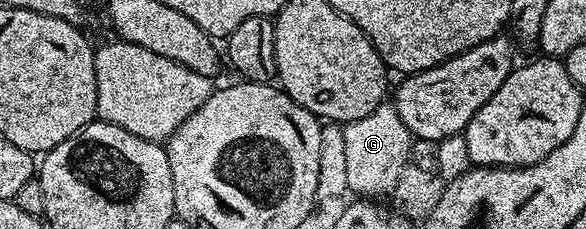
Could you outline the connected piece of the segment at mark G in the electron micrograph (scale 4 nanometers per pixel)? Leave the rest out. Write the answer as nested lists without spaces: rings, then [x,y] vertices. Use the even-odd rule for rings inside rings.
[[[384,102],[373,110],[373,114],[365,114],[365,118],[350,121],[343,128],[345,138],[345,174],[349,178],[349,189],[352,193],[363,198],[383,198],[383,195],[394,193],[398,180],[404,174],[409,164],[411,155],[411,143],[413,137],[411,131],[401,122],[397,110],[390,103]]]

